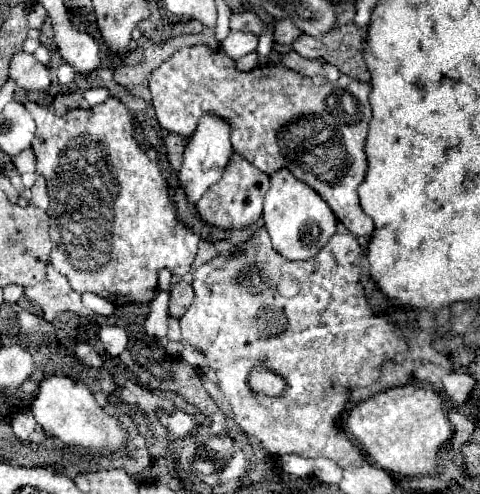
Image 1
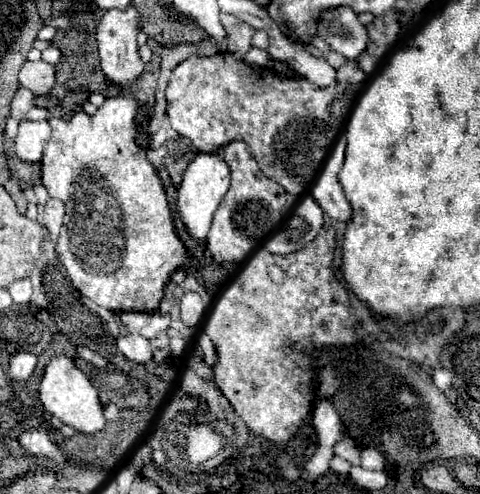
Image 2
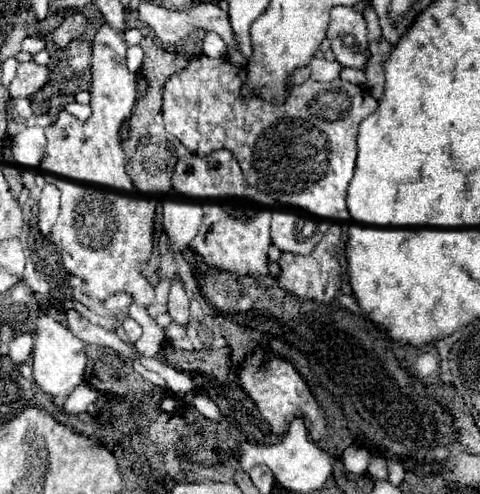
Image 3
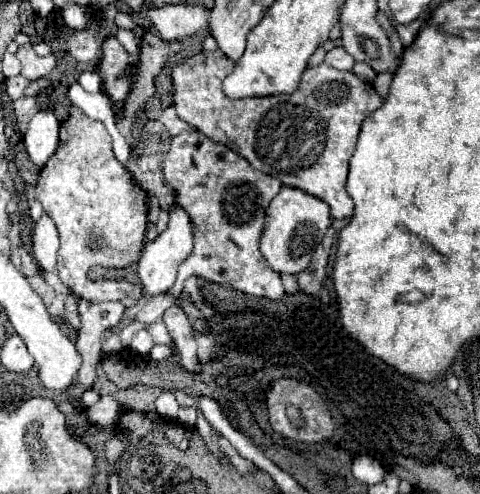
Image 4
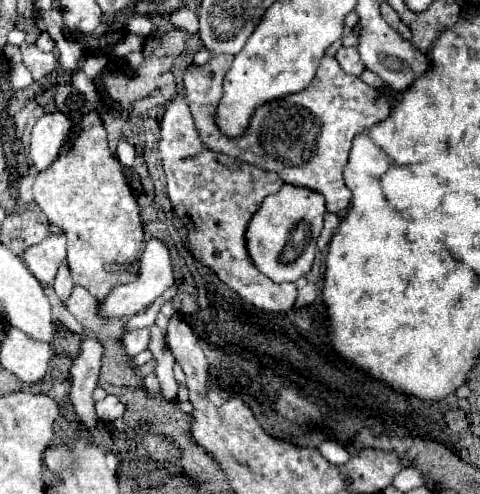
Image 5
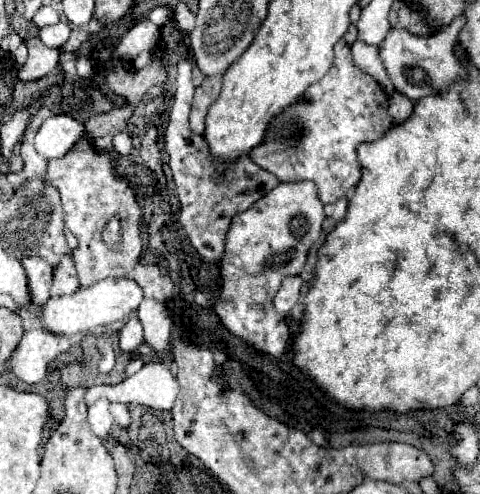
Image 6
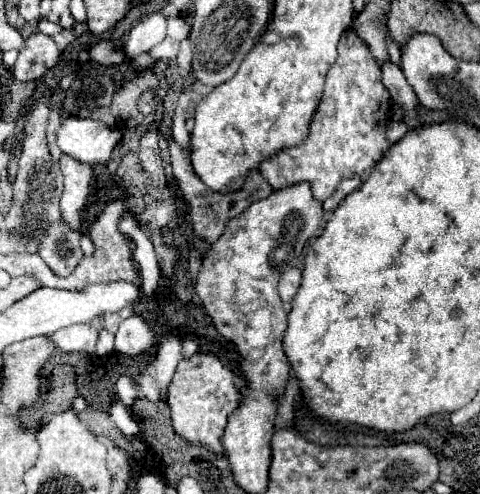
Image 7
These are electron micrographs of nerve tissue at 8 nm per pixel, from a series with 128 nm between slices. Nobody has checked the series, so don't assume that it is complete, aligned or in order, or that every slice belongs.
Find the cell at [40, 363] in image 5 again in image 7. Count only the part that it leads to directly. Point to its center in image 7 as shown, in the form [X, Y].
[81, 338]

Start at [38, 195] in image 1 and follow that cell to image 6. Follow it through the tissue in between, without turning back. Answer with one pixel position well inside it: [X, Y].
[40, 272]

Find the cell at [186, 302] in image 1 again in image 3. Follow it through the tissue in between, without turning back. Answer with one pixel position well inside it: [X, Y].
[178, 308]

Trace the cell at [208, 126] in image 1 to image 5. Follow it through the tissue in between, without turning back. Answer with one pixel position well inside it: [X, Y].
[156, 275]

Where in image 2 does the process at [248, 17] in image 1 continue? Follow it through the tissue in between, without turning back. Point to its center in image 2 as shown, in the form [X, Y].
[240, 34]

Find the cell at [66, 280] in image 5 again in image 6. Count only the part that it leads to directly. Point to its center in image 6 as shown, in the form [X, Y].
[31, 225]

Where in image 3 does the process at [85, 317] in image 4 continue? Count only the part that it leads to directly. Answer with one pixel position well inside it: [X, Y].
[120, 302]

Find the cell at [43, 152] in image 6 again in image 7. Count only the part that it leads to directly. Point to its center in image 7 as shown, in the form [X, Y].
[89, 141]

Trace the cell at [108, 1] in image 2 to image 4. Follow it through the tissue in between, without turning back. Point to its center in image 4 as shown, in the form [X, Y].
[130, 43]

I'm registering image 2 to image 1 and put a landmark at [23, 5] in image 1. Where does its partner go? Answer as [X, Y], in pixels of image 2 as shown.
[30, 10]

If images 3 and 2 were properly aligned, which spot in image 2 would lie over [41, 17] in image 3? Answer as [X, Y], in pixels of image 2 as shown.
[49, 14]

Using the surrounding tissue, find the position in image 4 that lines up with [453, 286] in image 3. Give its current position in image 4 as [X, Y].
[452, 296]

